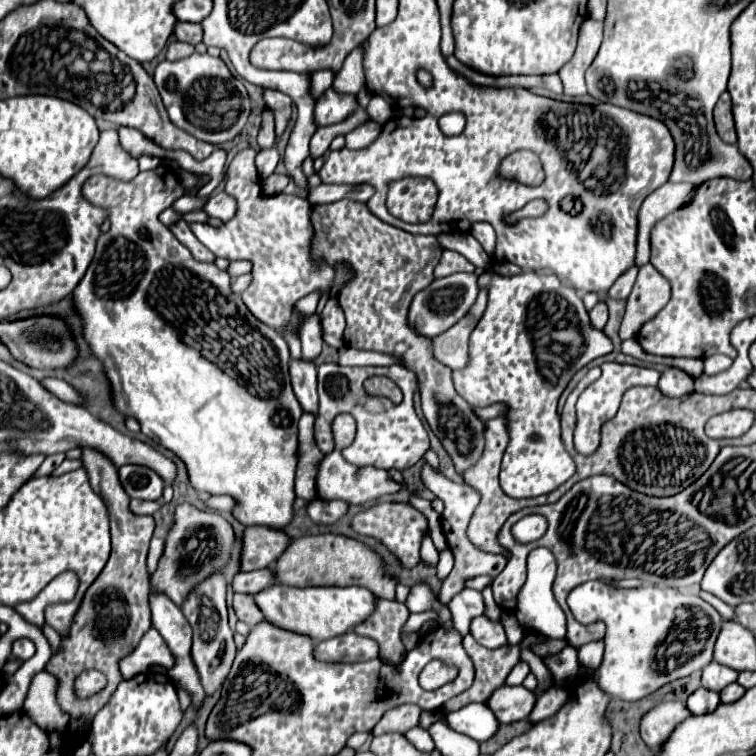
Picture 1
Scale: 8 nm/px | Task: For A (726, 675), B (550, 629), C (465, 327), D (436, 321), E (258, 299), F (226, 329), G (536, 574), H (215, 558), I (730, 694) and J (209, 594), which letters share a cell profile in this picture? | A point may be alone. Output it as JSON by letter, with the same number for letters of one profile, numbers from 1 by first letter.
{"A":1,"B":2,"C":3,"D":4,"E":5,"F":6,"G":2,"H":7,"I":8,"J":9}

